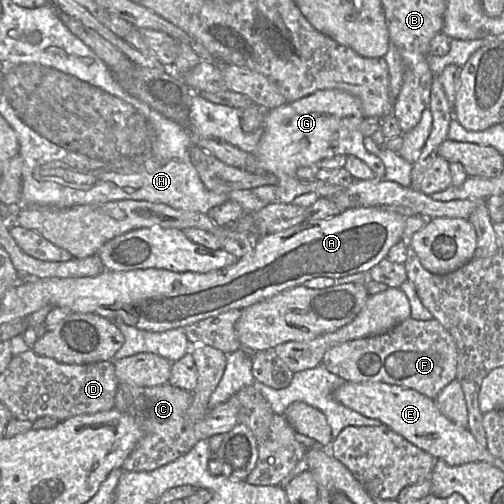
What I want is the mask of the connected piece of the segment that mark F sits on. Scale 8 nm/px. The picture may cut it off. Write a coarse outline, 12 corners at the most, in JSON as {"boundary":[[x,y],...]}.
{"boundary":[[436,320],[327,350],[346,382],[382,382],[434,400],[457,379],[458,350]]}

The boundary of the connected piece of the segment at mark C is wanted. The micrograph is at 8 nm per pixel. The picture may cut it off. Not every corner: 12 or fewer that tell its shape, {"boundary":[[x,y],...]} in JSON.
{"boundary":[[120,383],[142,437],[121,468],[153,471],[239,423],[235,396],[193,424],[192,392]]}

